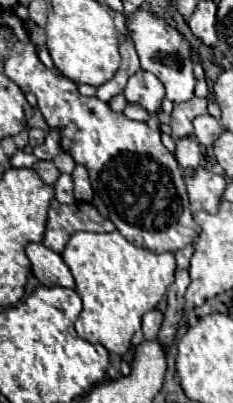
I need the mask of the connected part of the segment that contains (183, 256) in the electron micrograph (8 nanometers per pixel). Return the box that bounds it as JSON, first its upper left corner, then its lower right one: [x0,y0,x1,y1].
[174,245,194,269]

